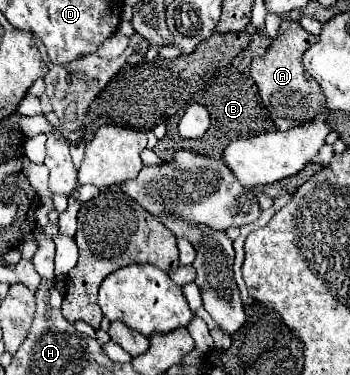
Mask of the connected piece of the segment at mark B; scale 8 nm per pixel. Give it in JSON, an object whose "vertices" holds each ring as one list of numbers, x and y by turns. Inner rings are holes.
{"vertices":[[250,31,240,33,212,33,194,53,176,59,154,59,142,61,138,65,124,65,122,71,106,85,106,89,90,105,84,125,84,141,92,139,94,131,106,123,132,127,132,129,152,129,158,123,166,123,166,137,158,141,154,151,158,155,168,155,176,149,190,149,204,155,220,157,224,147,238,139,260,135,264,131,274,131,274,125,266,117,266,111,258,97,258,87,250,77,248,69,230,69,236,55,248,47,252,35],[200,103,210,113,210,127,200,139,182,139,178,135,178,121,186,107]]}

